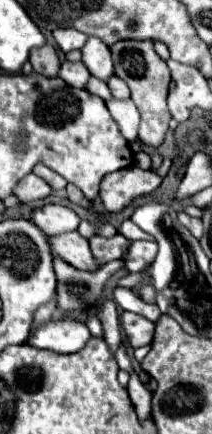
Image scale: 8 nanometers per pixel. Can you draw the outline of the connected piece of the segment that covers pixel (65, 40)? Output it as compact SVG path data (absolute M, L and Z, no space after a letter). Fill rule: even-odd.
M55 29L53 39L61 47L61 51L73 51L73 49L81 49L85 45L87 35L79 33L75 29Z

